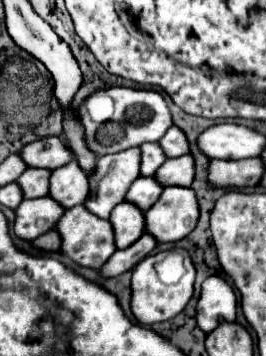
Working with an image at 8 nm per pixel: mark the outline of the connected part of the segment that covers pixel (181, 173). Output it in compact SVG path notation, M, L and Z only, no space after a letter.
M191 154L171 158L155 172L155 176L163 186L189 186L195 178L195 158Z

